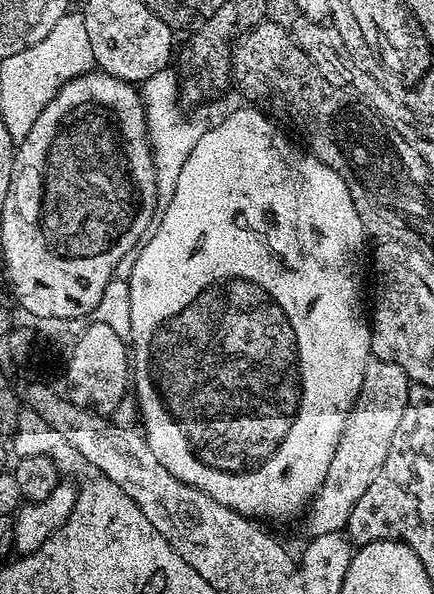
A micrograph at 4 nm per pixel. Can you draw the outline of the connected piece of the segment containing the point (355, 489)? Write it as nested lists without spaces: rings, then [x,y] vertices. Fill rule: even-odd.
[[[373,358],[366,361],[362,389],[358,391],[354,407],[346,417],[346,428],[332,458],[330,472],[320,491],[310,501],[304,516],[311,537],[332,531],[341,532],[346,528],[345,524],[351,523],[350,515],[356,502],[364,498],[364,490],[372,486],[376,474],[380,474],[380,466],[384,466],[384,458],[388,458],[388,446],[392,446],[392,434],[396,434],[396,426],[400,426],[411,387],[412,382],[400,366]]]

